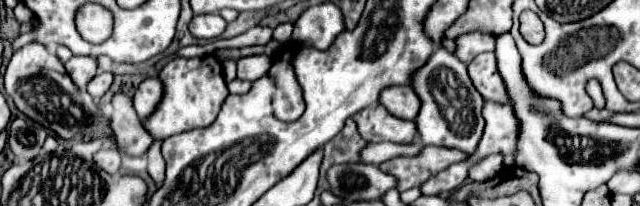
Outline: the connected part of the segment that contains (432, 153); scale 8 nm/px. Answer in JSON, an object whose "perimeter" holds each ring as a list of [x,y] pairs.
{"perimeter":[[[425,146],[423,152],[415,158],[395,158],[383,162],[379,168],[397,168],[397,190],[409,190],[425,182],[429,176],[465,158],[469,156],[465,156],[465,152],[457,152],[455,148]]]}

